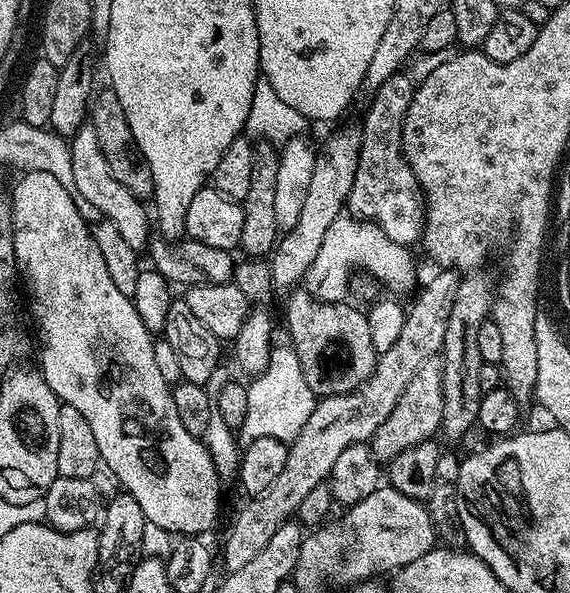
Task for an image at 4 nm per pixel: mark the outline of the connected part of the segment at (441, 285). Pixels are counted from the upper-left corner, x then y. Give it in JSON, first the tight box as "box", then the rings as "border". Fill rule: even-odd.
{"box":[222,271,460,573],"border":[[[438,271],[438,274],[423,287],[417,290],[418,298],[406,309],[406,318],[404,319],[404,328],[400,330],[400,336],[388,351],[378,354],[378,362],[374,368],[374,373],[358,389],[344,395],[335,397],[323,397],[317,402],[315,410],[308,418],[308,423],[304,424],[300,433],[296,435],[294,441],[288,445],[288,463],[284,463],[284,471],[280,471],[280,476],[276,478],[276,483],[268,487],[264,492],[251,496],[250,501],[234,517],[234,522],[230,525],[230,530],[226,533],[226,546],[222,549],[222,561],[226,564],[224,567],[226,573],[235,573],[240,571],[240,567],[245,567],[260,551],[264,551],[268,539],[276,535],[276,527],[280,527],[284,522],[291,520],[297,514],[300,503],[313,491],[317,485],[323,484],[329,478],[332,467],[336,459],[347,447],[360,445],[369,442],[370,438],[392,415],[392,407],[400,399],[402,389],[410,382],[412,375],[424,367],[424,363],[429,357],[436,357],[441,354],[442,344],[444,343],[444,327],[448,327],[448,315],[452,312],[452,299],[456,299],[456,287],[460,280],[459,274],[454,271]]]}

